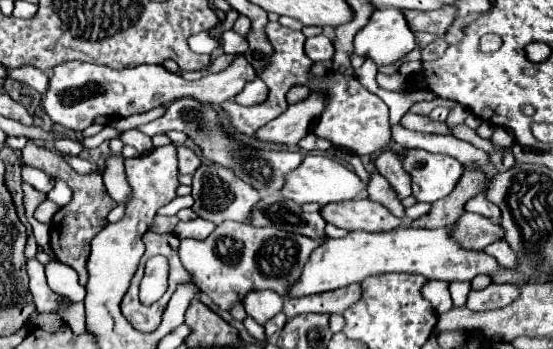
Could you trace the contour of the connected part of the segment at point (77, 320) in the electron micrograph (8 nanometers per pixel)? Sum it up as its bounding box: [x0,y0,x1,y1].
[58,297,86,333]

